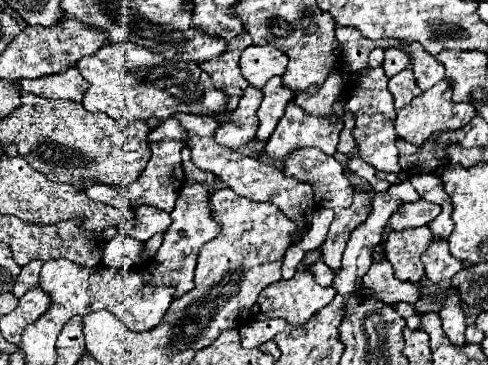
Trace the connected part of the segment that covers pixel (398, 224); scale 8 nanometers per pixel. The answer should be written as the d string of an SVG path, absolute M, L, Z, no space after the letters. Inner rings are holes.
M419 200L417 204L403 204L389 218L389 226L391 226L391 230L405 230L405 228L413 228L413 226L425 226L433 218L437 218L439 212L441 212L439 204L433 204L433 202L427 202L427 200Z

